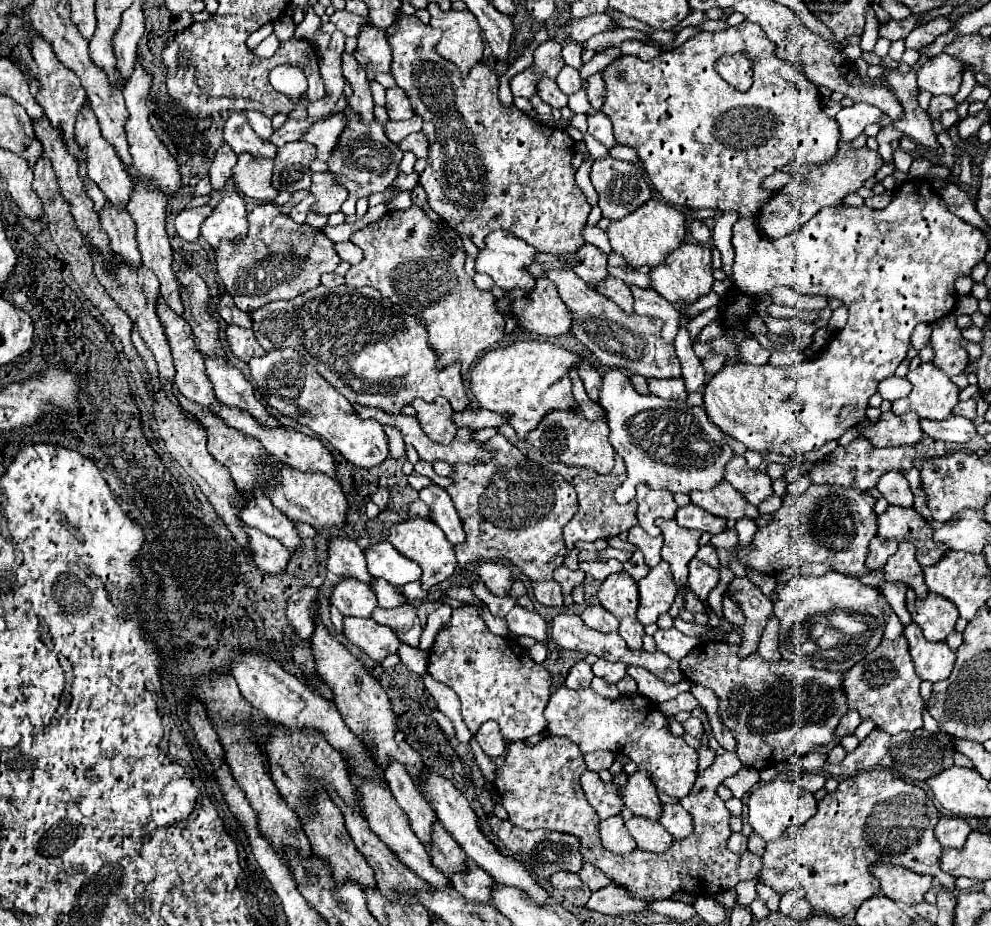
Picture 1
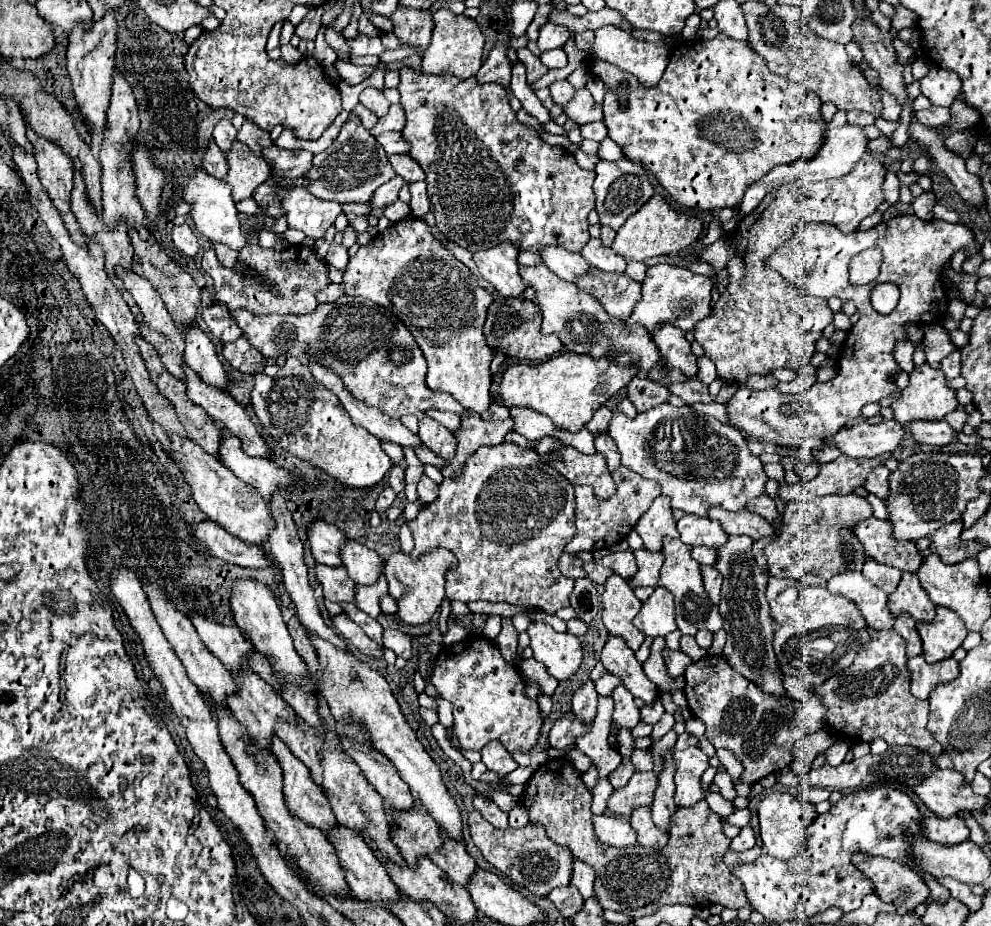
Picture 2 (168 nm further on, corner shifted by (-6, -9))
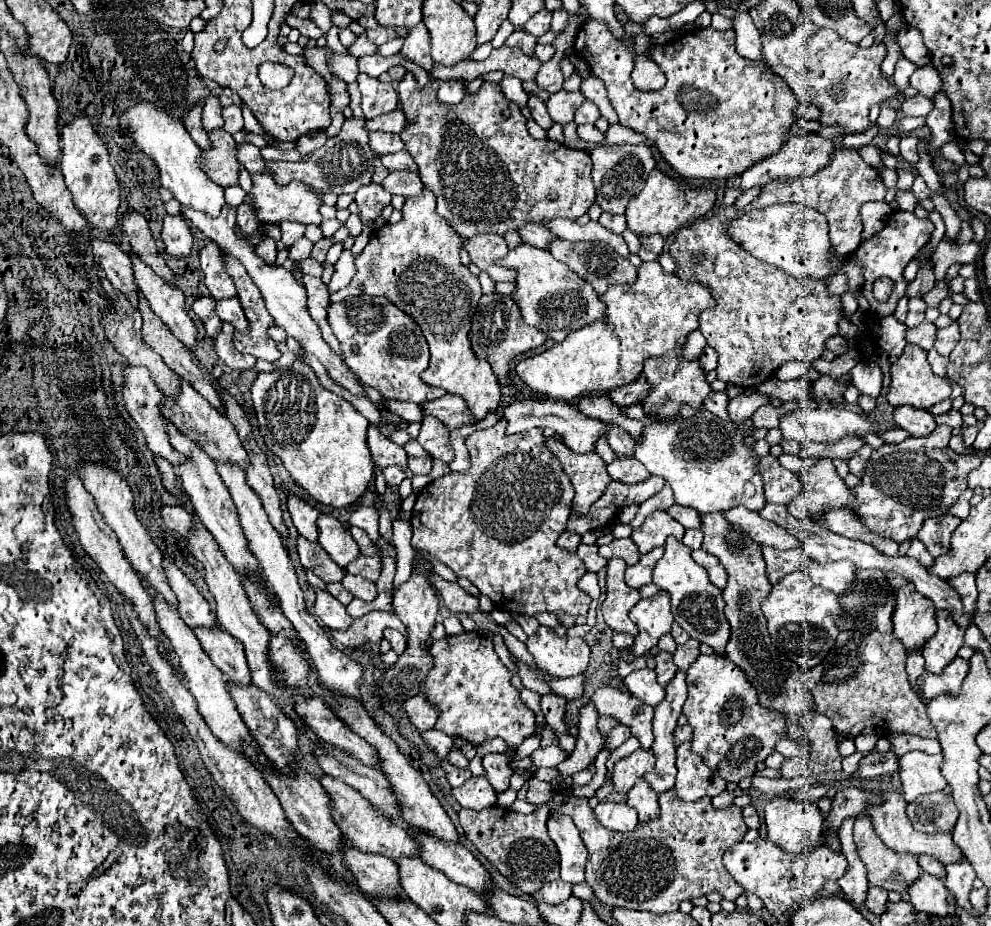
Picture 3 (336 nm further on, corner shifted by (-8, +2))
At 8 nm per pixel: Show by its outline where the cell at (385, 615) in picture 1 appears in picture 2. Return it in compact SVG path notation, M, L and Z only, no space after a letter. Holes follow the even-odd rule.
M387 629L383 633L383 645L391 651L395 651L397 657L403 657L405 661L413 657L413 643L411 643L411 637L397 631L397 629Z

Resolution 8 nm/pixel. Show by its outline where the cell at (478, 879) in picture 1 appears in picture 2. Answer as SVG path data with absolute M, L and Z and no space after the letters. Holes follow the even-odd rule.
M441 829L441 837L443 837L441 853L429 855L429 857L433 859L435 865L439 865L451 877L453 883L459 883L459 885L465 887L477 865L475 865L473 857L465 851L465 845L461 841L447 839L443 829Z

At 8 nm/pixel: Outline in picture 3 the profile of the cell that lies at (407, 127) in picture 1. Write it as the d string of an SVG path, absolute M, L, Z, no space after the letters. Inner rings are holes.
M370 131L369 144L379 156L403 150L403 140L399 138L399 134L389 134L389 132Z

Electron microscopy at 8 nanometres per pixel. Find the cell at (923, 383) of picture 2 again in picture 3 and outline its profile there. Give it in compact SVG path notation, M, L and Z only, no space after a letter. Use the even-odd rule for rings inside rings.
M907 344L901 358L897 358L891 366L891 388L887 394L887 400L891 406L915 406L915 408L931 408L937 402L951 396L951 384L947 378L939 378L931 372L931 366L927 362L927 352L915 344Z

